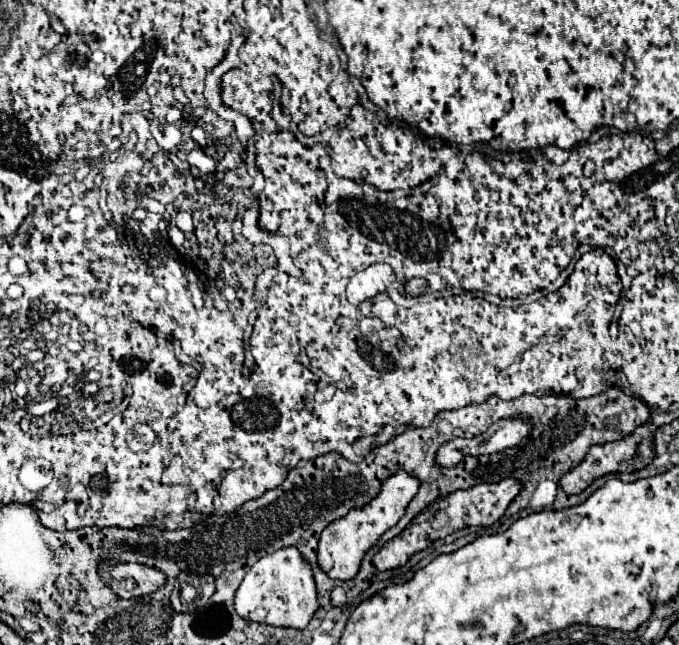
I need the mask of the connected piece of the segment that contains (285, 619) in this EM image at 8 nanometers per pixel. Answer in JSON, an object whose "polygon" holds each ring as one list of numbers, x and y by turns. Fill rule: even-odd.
{"polygon":[[283,547,281,551,275,551,263,559,259,559,243,577,237,595,235,595,235,611,249,621,257,621,257,623,267,623,267,625,275,625,275,627,295,627,295,629,305,629,307,623,311,621,313,613,317,611,317,589,315,589,315,581,313,581,313,573,309,563,303,559,303,555,299,553,297,547],[283,563,287,563,287,587,281,585,279,589,279,579,283,579]]}

